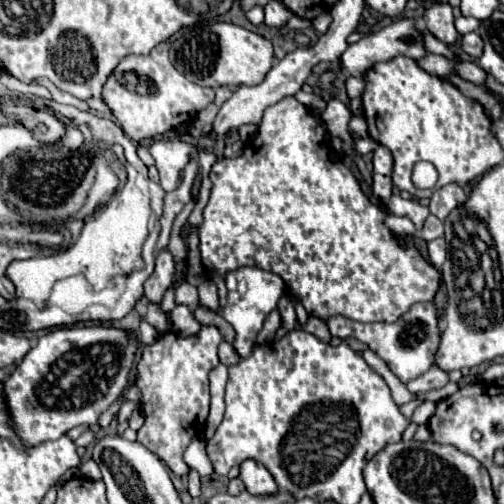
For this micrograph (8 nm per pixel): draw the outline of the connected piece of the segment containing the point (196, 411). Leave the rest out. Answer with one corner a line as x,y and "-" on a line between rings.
201,326
195,336
165,332
143,348
137,364
137,386
141,388
141,412
145,416
137,442
157,454
177,478
189,472
183,462
183,450
201,434
209,414
209,372
219,364
217,346
221,342
223,336
215,326

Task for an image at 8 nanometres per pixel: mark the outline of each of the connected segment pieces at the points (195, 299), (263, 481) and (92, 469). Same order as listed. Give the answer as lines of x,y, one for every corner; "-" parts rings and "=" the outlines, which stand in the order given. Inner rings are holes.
183,282
177,292
175,292
175,302
177,304
187,304
189,308
195,308
199,304
199,296
197,296
197,288
191,286
189,282
=
245,460
241,464
241,480
245,482
247,492
253,496
271,496
279,492
279,486
275,484
269,470
255,460
=
83,460
83,462
79,464
79,470
81,470
81,474
83,474
85,478
101,480
101,470
99,470
99,466
97,466
95,460

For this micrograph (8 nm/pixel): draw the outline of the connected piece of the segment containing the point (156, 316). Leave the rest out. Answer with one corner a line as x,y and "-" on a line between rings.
149,304
149,310
147,314
143,316
143,320
146,320
153,327
158,329
159,333
166,331
169,324
169,316
165,310
159,308
159,304

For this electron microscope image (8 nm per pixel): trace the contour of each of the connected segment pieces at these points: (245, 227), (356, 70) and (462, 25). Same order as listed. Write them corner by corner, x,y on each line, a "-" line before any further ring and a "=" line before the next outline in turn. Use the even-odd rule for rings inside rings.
285,96
285,100
277,102
273,108
267,108
267,112
259,124
259,132
253,138
253,142
249,142
245,146
243,156
233,158
233,160
223,158
223,160
215,162
209,176
213,182
213,190
211,190
209,204
203,212
205,222
203,222
201,244
199,244
201,256
203,256
203,266
207,270
217,270
221,276
225,276
231,270
253,264
253,266
259,266
267,272
275,272
285,280
285,284
291,290
291,296
297,296
301,300
301,304
305,306
305,310
309,314
319,316
321,320
327,320
327,318
339,314
339,316
345,316
345,318
351,318
357,322
381,322
381,320
383,322
395,322
401,314
405,314
411,308
411,304
415,304
415,300
433,300
433,296
437,294
439,272
427,260
421,258
421,254
413,246
413,240
409,240
409,248
399,248
397,240
393,238
389,228
383,224
385,212
379,206
369,202
369,198
359,188
357,178
351,174
351,170
341,160
335,158
333,150
329,148
329,136
327,136
327,130
323,128
323,124
319,120
315,120
315,116
311,116
309,108
303,106
301,102
297,102
293,96
-
289,134
291,134
291,160
289,160
289,148
287,148
289,146
289,142
287,142
=
401,18
401,20
395,20
393,24
361,38
359,42
355,44
349,44
347,50
341,54
341,60
339,60
339,68
345,70
347,74
353,74
353,76
365,76
365,72
373,66
373,64
379,64
379,62
387,62
395,56
407,56
407,58
413,58
413,60
419,60
423,58
427,52
423,48
423,40
419,36
419,30
415,26
413,20
407,20
407,18
=
459,16
455,18
455,28
459,34
467,34
467,32
475,32
479,28
479,20
475,18
465,18
465,16

